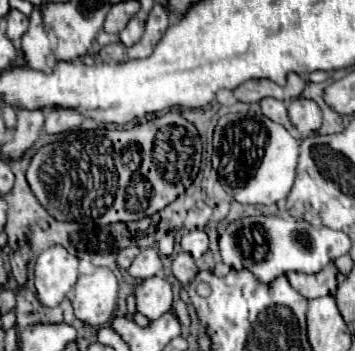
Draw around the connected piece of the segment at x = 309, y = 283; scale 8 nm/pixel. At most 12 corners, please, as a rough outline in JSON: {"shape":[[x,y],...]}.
{"shape":[[333,264],[317,274],[287,274],[307,300],[329,296],[337,286]]}

